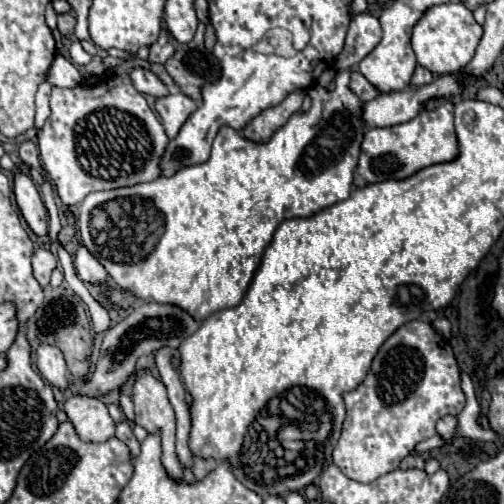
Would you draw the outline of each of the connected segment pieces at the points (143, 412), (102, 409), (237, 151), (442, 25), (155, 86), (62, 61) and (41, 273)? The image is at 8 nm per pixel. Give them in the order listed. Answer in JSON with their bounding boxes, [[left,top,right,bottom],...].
[[132,370,182,478],[64,394,114,442],[78,70,368,320],[412,4,482,74],[130,68,170,98],[48,56,80,88],[32,248,58,288]]

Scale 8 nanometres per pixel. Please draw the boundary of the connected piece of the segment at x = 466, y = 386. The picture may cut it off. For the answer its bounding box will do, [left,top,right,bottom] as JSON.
[454,374,496,442]

